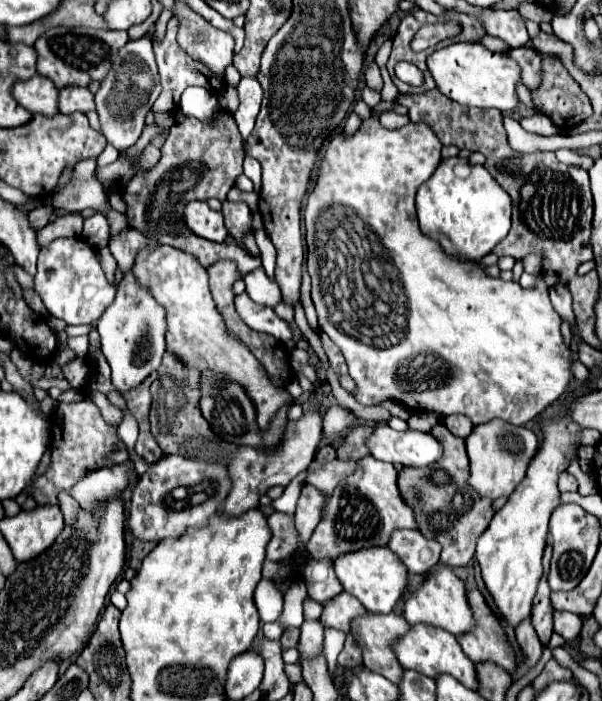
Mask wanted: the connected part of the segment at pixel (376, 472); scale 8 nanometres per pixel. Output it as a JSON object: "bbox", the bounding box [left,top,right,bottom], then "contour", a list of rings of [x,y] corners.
{"bbox":[306,455,416,559],"contour":[[[370,455],[358,461],[358,467],[352,475],[348,475],[332,493],[332,499],[326,507],[324,521],[318,523],[308,547],[306,557],[326,557],[336,559],[344,551],[356,551],[362,547],[376,547],[386,545],[388,535],[396,527],[416,529],[416,521],[412,509],[400,499],[396,487],[396,475],[392,463],[384,463],[372,459]]]}

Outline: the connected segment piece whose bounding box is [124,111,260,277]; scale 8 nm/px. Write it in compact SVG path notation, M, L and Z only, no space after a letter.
M220 111L212 121L200 121L194 117L186 117L186 121L170 127L170 135L162 147L162 157L154 169L148 173L138 173L124 189L124 201L128 205L130 225L136 227L146 237L158 239L164 245L176 247L184 253L194 255L204 269L212 263L230 259L238 265L238 273L246 277L250 271L260 267L260 257L250 255L238 243L212 243L204 241L188 231L182 221L184 203L194 200L209 200L218 197L226 200L228 191L234 187L236 177L242 173L244 161L244 145L238 133L238 125L228 111Z

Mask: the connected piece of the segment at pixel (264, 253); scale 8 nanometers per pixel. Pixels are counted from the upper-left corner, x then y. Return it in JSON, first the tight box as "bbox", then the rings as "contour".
{"bbox":[256,229,276,279],"contour":[[[258,229],[256,231],[256,243],[258,243],[258,249],[260,249],[260,257],[262,257],[262,265],[264,265],[264,271],[270,279],[274,279],[274,269],[276,269],[276,249],[272,245],[272,241],[268,239],[266,231],[264,229]]]}

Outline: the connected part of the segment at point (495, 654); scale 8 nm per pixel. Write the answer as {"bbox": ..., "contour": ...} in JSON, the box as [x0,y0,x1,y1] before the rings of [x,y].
{"bbox":[456,589,514,671],"contour":[[[470,589],[466,593],[468,605],[474,615],[474,627],[468,633],[456,635],[462,651],[474,661],[494,661],[506,671],[514,671],[514,651],[500,627],[498,617],[486,605],[482,593],[478,589]]]}

